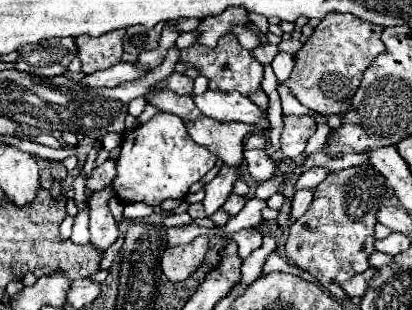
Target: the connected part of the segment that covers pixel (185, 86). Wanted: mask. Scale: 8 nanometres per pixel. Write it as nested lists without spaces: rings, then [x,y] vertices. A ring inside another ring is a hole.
[[[173,72],[169,78],[165,78],[161,84],[155,84],[155,88],[167,88],[167,90],[173,90],[177,94],[185,94],[189,96],[193,92],[193,80],[185,74],[179,74],[179,72]]]

